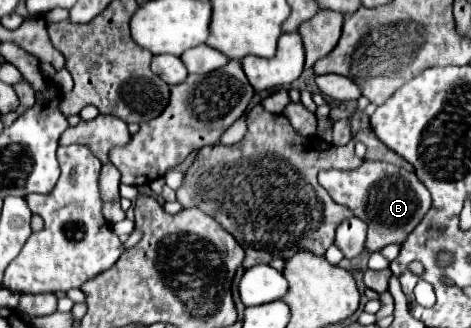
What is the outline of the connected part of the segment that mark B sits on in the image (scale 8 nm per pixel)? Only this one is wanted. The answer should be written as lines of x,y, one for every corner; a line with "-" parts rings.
364,160
356,170
322,170
318,182
328,190
334,202
348,206
354,216
368,224
368,252
382,250
394,242
404,242
432,206
430,192
414,172
380,160

